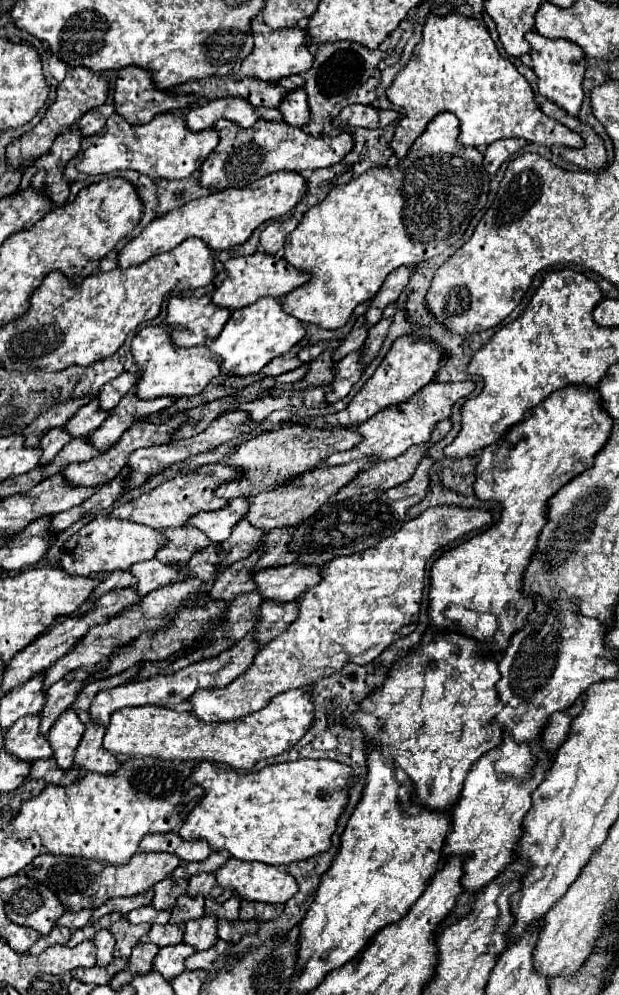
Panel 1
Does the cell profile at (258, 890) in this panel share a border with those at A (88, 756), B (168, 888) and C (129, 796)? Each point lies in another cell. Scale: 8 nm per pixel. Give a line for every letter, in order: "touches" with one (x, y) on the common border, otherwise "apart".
A: apart
B: apart
C: apart

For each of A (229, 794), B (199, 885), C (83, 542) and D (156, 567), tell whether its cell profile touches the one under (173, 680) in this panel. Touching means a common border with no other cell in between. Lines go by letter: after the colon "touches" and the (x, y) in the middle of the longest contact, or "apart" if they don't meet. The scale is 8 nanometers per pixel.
A: apart
B: apart
C: apart
D: apart

